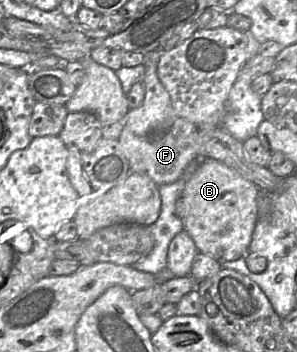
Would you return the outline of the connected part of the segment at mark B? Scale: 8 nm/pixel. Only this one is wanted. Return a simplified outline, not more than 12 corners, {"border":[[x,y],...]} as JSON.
{"border":[[213,158],[181,193],[184,230],[220,264],[245,256],[256,184]]}

